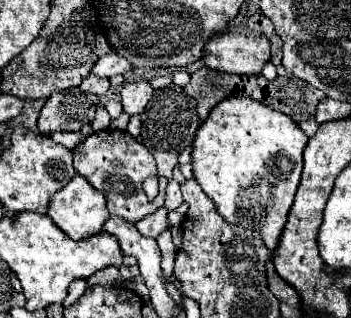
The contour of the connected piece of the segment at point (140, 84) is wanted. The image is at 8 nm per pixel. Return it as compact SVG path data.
M146 80L128 82L122 88L122 106L124 106L124 112L130 116L142 114L150 98L152 98L152 86Z

